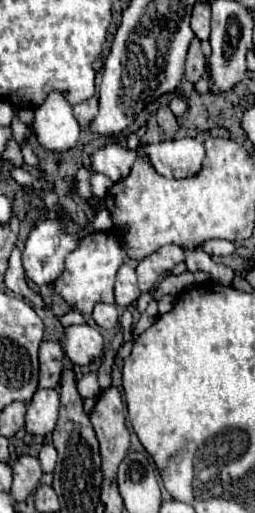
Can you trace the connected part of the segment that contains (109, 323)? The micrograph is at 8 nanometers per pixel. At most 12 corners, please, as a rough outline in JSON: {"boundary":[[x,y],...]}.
{"boundary":[[98,304],[92,318],[100,328],[118,324],[114,304]]}

